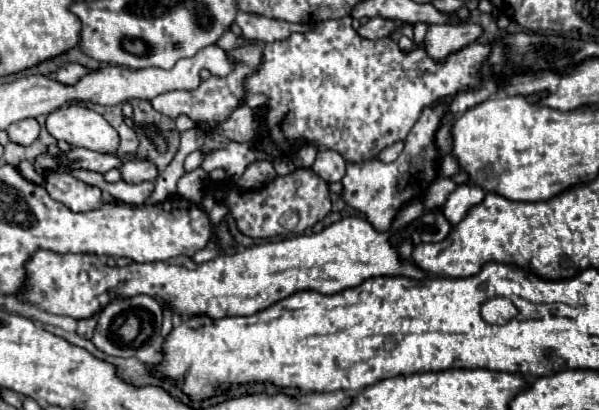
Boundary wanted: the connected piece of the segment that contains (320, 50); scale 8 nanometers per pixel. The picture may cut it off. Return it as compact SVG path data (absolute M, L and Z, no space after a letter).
M345 16L339 20L319 22L311 32L297 32L285 40L265 44L263 64L257 74L247 78L245 90L247 96L265 94L269 98L269 106L261 116L263 134L267 134L275 144L279 144L285 154L289 152L291 144L285 138L281 124L287 116L291 116L291 126L295 126L293 150L297 150L301 144L315 144L317 148L337 150L347 162L359 162L375 158L385 146L405 140L411 126L417 122L423 106L431 106L441 98L449 98L461 90L475 88L479 84L479 68L487 60L489 50L489 44L473 42L463 50L447 56L443 62L435 62L425 54L423 46L413 48L411 54L403 54L391 38L361 38L353 30L351 18Z

